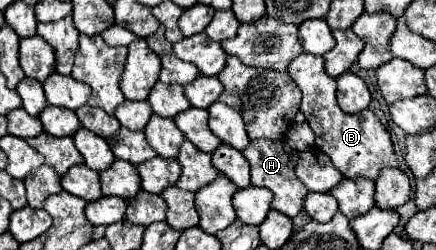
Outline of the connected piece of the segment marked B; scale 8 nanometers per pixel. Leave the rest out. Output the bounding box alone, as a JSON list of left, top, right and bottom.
[287,52,397,180]

